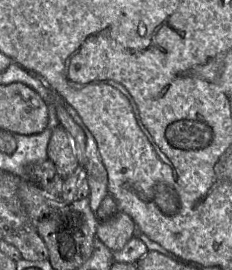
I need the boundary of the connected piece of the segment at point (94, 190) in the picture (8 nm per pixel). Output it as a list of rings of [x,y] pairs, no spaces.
[[[65,104],[65,106],[69,115],[83,129],[86,136],[86,159],[85,165],[81,170],[83,172],[83,179],[89,185],[88,198],[90,208],[96,213],[104,197],[109,194],[107,189],[107,171],[101,160],[94,136],[85,126],[79,114],[68,104]]]

